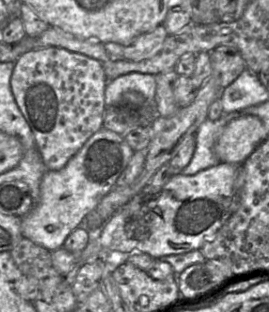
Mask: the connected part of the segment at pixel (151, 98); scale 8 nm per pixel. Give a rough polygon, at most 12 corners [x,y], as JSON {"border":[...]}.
{"border":[[130,72],[109,81],[107,107],[120,106],[122,95],[138,92],[156,114],[156,76]]}

